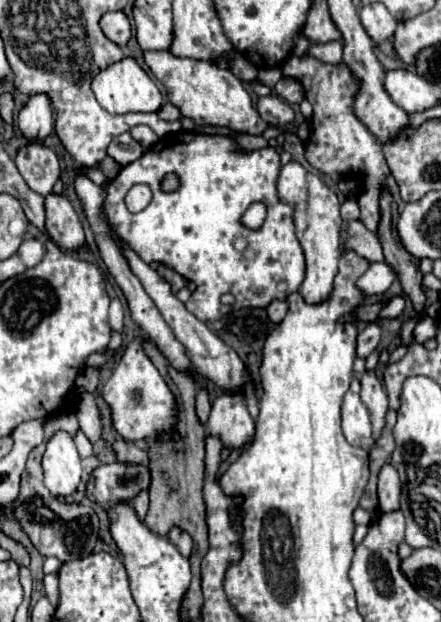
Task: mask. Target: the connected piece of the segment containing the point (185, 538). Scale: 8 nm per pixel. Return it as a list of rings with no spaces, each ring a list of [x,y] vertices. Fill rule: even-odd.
[[[171,528],[171,530],[169,530],[169,534],[167,534],[167,540],[169,540],[171,544],[175,544],[175,546],[177,546],[177,550],[179,550],[185,558],[189,558],[189,556],[191,556],[193,540],[191,540],[191,536],[189,536],[185,530],[181,530],[181,528]]]

